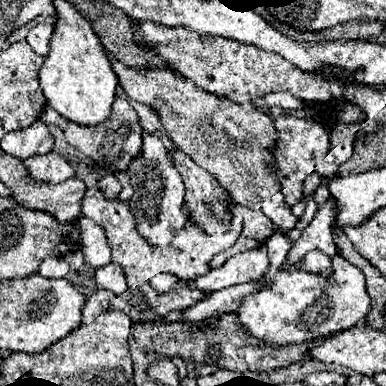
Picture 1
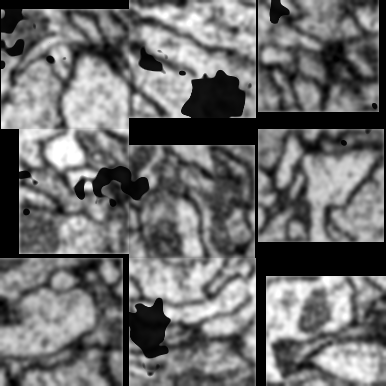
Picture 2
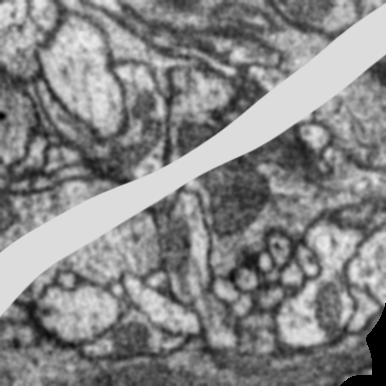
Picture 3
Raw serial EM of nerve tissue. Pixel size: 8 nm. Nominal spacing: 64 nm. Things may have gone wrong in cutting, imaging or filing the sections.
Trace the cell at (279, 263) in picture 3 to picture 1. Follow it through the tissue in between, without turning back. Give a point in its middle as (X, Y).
(274, 206)

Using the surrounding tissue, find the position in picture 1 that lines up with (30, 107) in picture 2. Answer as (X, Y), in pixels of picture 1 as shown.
(12, 88)

